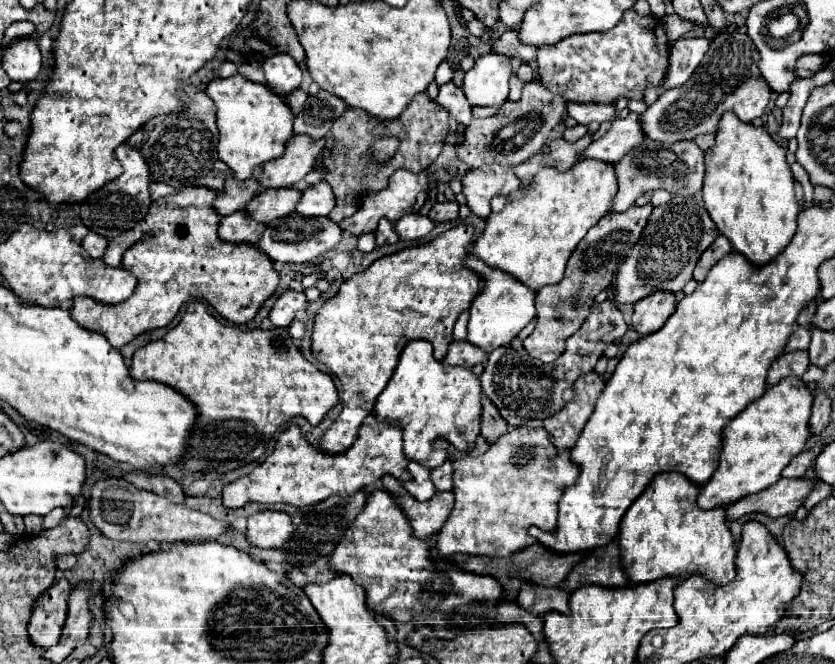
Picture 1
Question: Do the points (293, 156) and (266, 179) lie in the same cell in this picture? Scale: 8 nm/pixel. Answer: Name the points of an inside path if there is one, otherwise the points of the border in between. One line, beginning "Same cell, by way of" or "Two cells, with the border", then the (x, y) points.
Same cell, by way of (269, 184)

